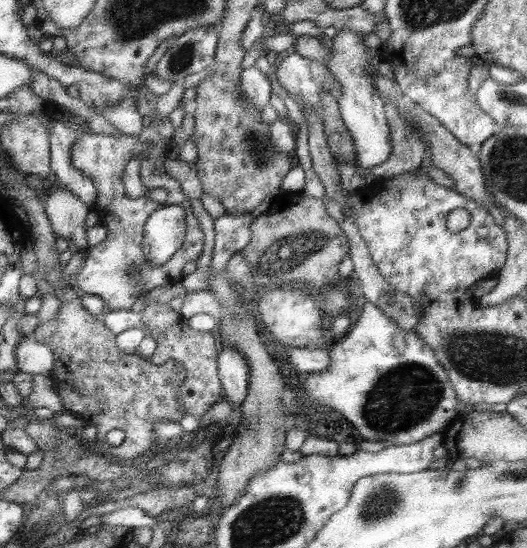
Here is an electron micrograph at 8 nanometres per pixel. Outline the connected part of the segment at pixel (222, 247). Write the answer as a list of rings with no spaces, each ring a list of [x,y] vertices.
[[[248,213],[236,217],[223,214],[213,219],[214,249],[210,263],[213,275],[224,270],[228,260],[235,260],[238,250],[248,243],[252,220]]]

